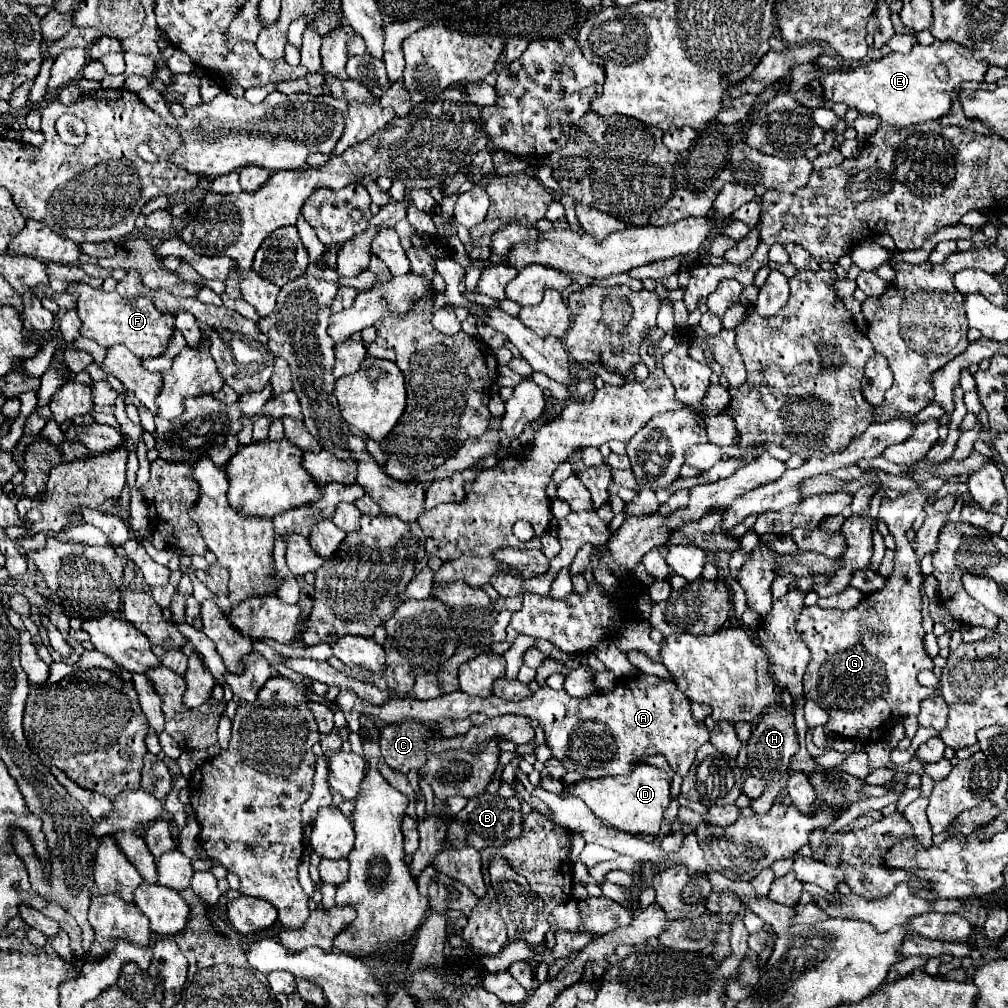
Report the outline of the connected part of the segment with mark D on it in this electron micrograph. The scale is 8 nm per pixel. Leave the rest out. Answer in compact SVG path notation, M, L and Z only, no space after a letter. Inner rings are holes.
M638 764L628 776L606 776L598 780L578 780L572 786L562 790L562 796L580 796L586 806L602 820L612 826L628 832L628 834L650 834L658 836L658 826L664 810L670 804L670 784L666 780L666 772L650 766Z

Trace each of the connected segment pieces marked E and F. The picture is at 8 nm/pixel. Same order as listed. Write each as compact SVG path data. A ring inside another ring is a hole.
M934 42L930 46L916 44L908 54L892 52L854 70L826 72L818 82L828 104L844 102L860 114L874 114L890 126L904 128L944 116L952 106L952 92L958 84L964 80L982 82L986 70L986 62L976 60L968 48L954 42Z
M80 284L78 294L80 296L76 302L76 310L78 310L78 318L82 320L80 334L84 338L94 340L102 348L124 344L140 360L164 354L168 340L174 332L174 318L170 314L158 312L154 302L148 296L126 300L118 292L94 290L88 284Z

